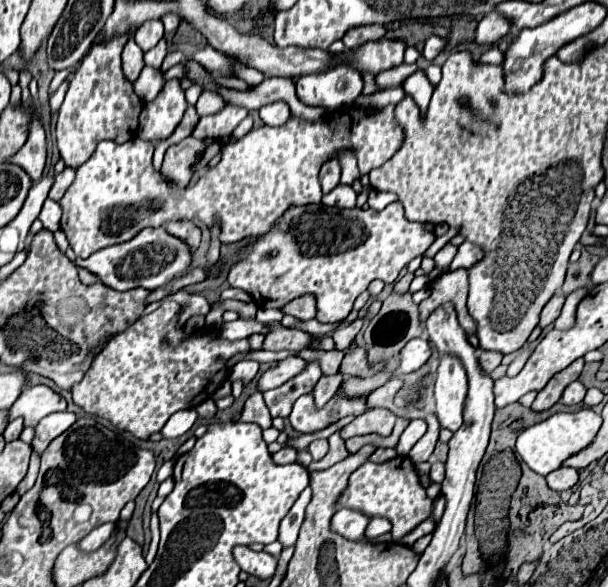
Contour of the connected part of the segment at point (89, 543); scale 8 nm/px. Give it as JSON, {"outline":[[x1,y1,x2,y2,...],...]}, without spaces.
{"outline":[[105,523,105,525,93,529,87,537,83,537,83,539,77,543,79,551,81,551,81,553,93,553,93,551,97,551,99,547,103,547,103,545,111,539,113,531,115,531,115,523]]}

